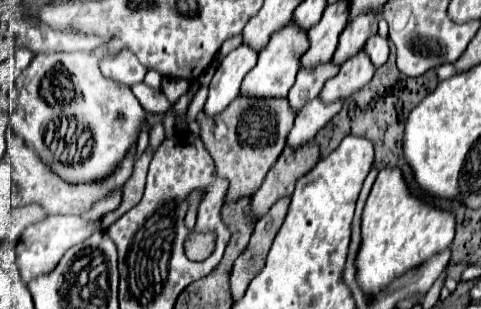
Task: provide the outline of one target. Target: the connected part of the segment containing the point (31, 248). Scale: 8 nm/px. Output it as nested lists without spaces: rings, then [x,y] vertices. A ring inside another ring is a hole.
[[[48,216],[44,222],[38,222],[38,224],[26,228],[24,234],[20,236],[18,246],[16,246],[18,268],[20,268],[22,280],[28,284],[32,278],[40,276],[40,274],[46,274],[46,272],[52,272],[52,268],[56,268],[56,264],[60,262],[60,258],[64,256],[64,252],[70,246],[88,238],[100,226],[102,226],[102,222],[86,224],[80,216]],[[34,258],[36,258],[36,262],[32,262]]]

